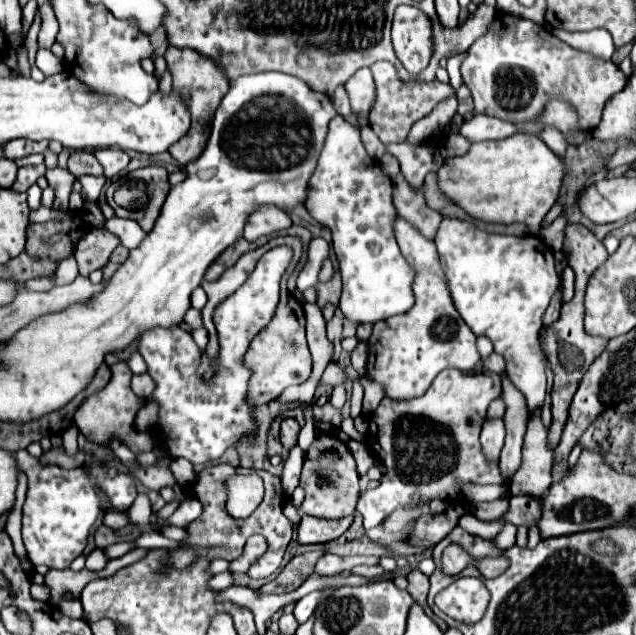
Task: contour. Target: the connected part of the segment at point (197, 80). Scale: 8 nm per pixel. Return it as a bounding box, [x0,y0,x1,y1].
[167,46,229,164]

